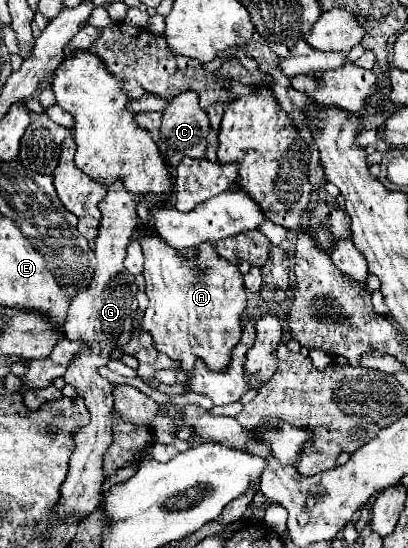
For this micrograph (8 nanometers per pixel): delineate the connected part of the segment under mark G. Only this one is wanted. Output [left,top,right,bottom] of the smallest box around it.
[55,183,137,519]

